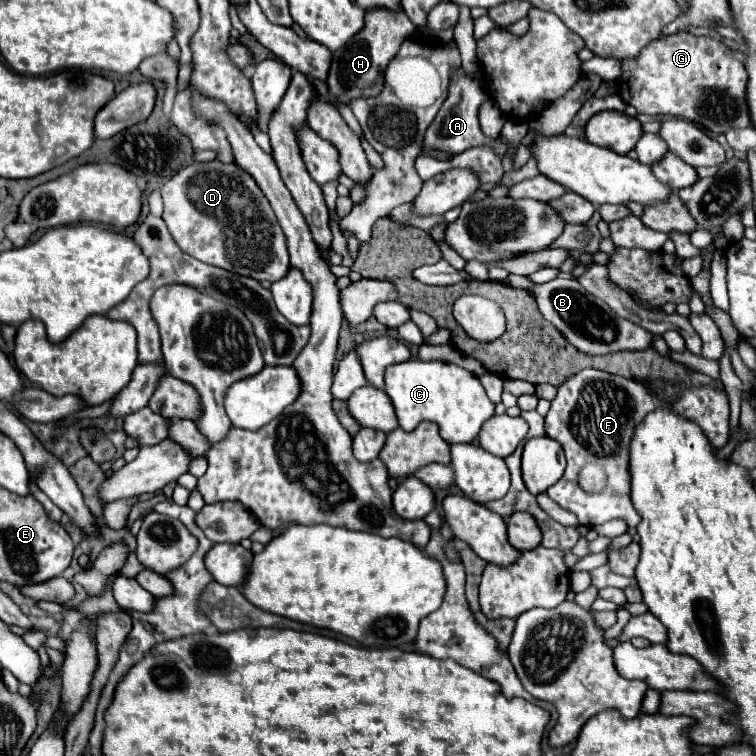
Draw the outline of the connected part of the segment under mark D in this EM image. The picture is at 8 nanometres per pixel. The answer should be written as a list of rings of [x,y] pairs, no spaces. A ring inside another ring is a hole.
[[[194,162],[162,186],[164,222],[174,242],[200,262],[244,274],[254,280],[280,280],[288,268],[284,232],[256,182],[238,166]]]

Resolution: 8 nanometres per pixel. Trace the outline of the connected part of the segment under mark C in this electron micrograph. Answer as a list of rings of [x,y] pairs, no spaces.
[[[410,358],[400,364],[392,364],[384,374],[384,392],[394,404],[400,428],[412,432],[420,422],[436,422],[440,426],[440,436],[448,444],[474,442],[482,424],[494,414],[494,404],[486,396],[478,378],[456,366],[442,360],[418,360]]]

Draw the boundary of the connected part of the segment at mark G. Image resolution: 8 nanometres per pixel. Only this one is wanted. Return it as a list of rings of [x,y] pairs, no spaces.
[[[678,32],[666,36],[660,44],[650,44],[636,60],[624,60],[616,86],[620,98],[640,114],[678,116],[714,134],[724,134],[728,128],[750,126],[744,98],[746,80],[742,52],[730,50],[714,38]]]

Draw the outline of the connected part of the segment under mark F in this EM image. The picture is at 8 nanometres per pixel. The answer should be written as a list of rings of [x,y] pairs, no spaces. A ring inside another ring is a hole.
[[[586,368],[584,372],[578,372],[576,376],[572,376],[572,380],[566,380],[560,388],[556,398],[552,400],[552,406],[546,414],[546,436],[550,436],[552,440],[560,442],[564,452],[566,452],[566,472],[564,476],[546,490],[546,494],[558,502],[562,508],[574,512],[580,520],[582,526],[596,526],[596,524],[604,524],[608,520],[624,520],[630,528],[636,528],[640,524],[640,516],[634,512],[632,508],[632,500],[630,500],[630,476],[628,476],[628,444],[630,444],[630,436],[636,424],[640,424],[640,420],[652,412],[654,408],[664,406],[656,396],[652,396],[652,392],[642,386],[636,384],[634,380],[628,378],[620,378],[620,376],[612,376],[608,372],[602,370],[594,370],[594,368]],[[588,462],[600,462],[602,468],[608,474],[608,484],[600,494],[586,494],[580,486],[578,486],[578,472],[584,464]]]

